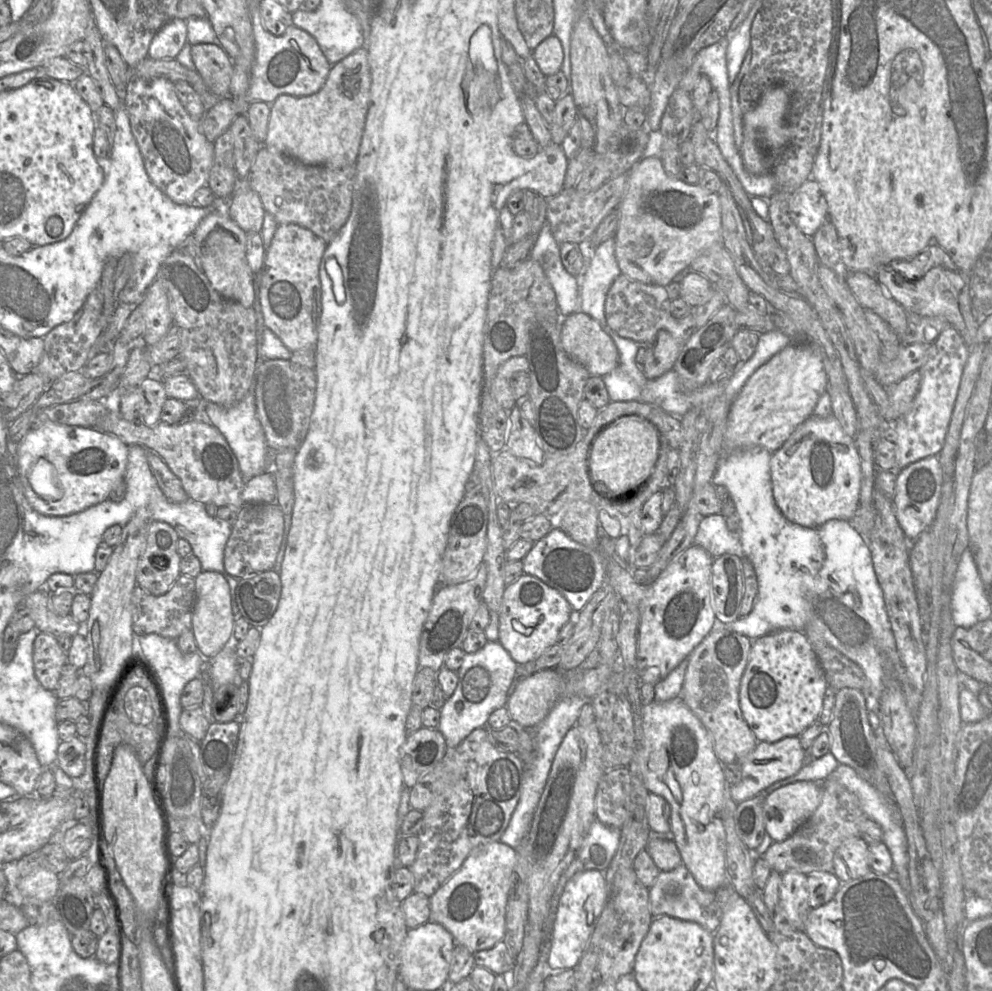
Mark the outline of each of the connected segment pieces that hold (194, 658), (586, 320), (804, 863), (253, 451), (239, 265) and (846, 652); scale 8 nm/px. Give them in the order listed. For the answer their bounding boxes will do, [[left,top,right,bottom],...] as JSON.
[[132,633,212,741],[561,311,619,377],[761,778,867,875],[205,392,270,484],[177,211,255,307],[694,447,922,721]]

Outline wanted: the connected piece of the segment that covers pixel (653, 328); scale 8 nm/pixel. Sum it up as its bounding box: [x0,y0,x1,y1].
[606,273,698,346]

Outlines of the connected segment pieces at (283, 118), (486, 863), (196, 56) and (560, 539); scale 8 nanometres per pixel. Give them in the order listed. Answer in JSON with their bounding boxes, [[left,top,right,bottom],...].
[[263,46,372,169],[429,841,517,954],[191,44,234,97],[522,524,607,613]]

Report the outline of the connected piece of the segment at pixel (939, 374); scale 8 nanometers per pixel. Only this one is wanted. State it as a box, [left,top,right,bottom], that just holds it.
[887,326,969,470]

